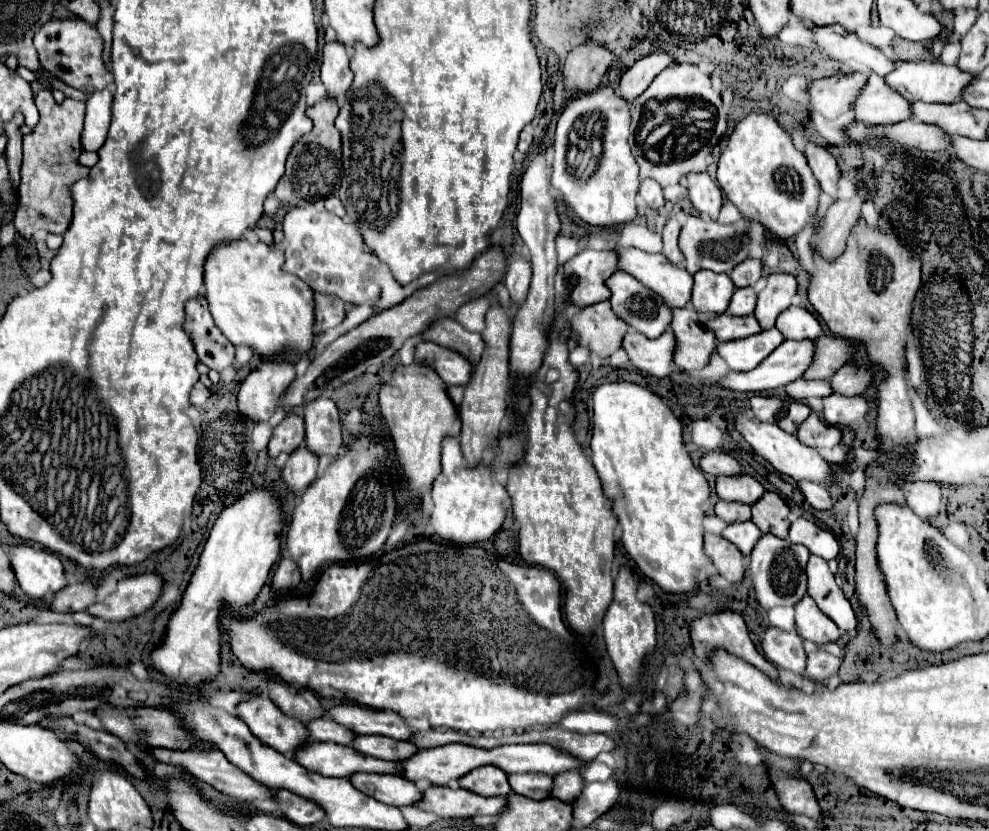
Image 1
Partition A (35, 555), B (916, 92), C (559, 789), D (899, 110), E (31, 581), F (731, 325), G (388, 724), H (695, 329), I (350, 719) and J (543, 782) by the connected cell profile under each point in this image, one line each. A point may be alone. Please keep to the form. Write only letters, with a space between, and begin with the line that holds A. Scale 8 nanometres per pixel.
A E
B
C
D
F
G I
H
J

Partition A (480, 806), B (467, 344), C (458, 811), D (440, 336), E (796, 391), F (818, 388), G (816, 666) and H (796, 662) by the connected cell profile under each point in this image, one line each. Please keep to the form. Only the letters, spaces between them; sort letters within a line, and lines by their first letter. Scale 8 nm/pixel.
A C
B D
E F
G
H

